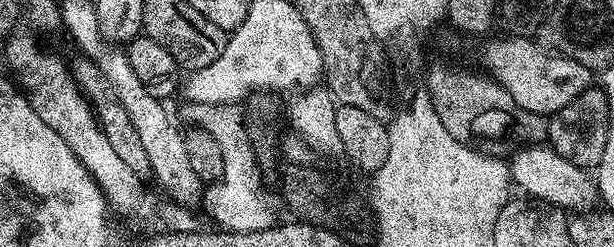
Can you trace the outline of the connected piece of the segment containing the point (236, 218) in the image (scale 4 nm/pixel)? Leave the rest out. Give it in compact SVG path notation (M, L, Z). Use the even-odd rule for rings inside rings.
M198 105L193 108L195 120L200 121L200 125L206 131L212 133L212 137L216 137L216 141L220 141L220 145L224 149L224 169L222 176L215 179L202 191L200 195L200 204L215 219L219 228L228 231L263 231L269 227L275 226L274 211L270 208L270 199L266 196L266 187L262 184L264 172L258 166L258 162L253 159L254 150L250 144L250 135L247 124L238 115L234 115L235 108L230 105Z

